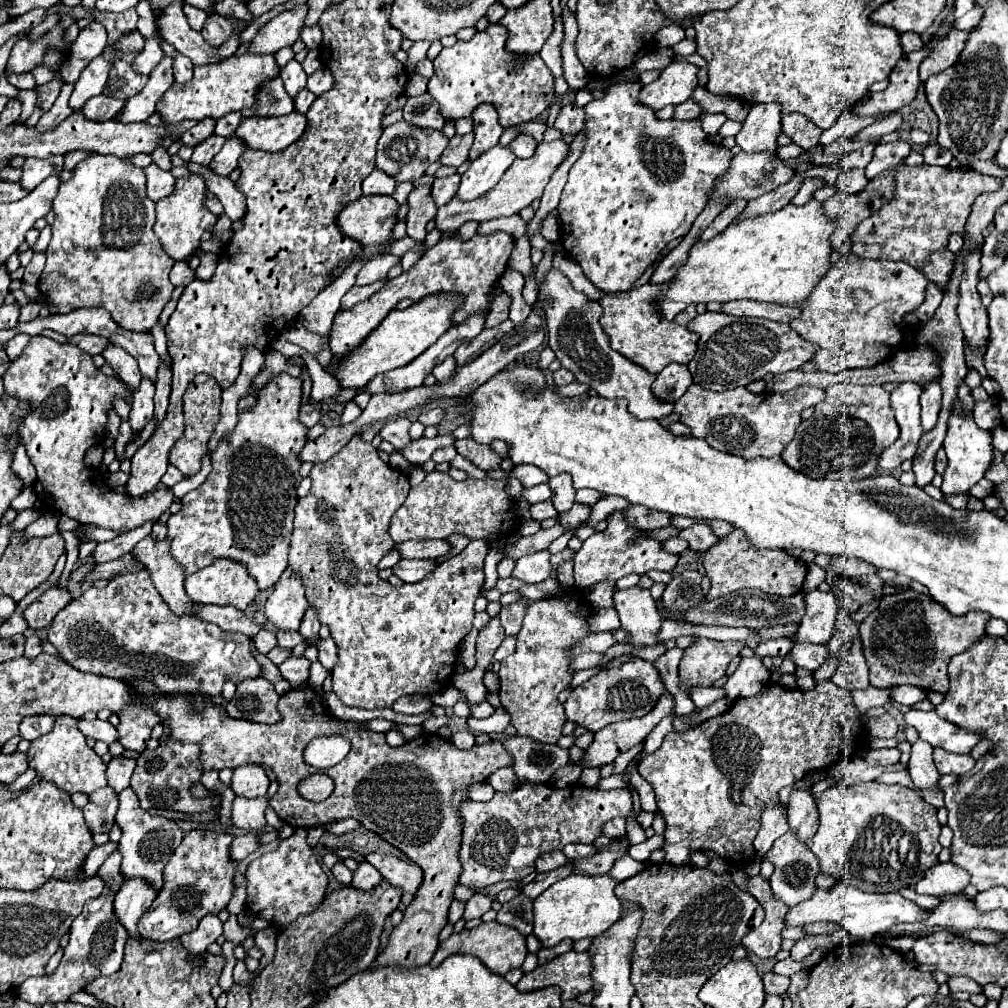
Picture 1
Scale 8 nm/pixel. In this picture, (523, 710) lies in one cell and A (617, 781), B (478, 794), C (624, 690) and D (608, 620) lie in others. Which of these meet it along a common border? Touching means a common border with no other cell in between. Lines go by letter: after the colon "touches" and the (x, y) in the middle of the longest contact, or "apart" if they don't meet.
A: apart
B: apart
C: touches (565, 712)
D: touches (588, 623)

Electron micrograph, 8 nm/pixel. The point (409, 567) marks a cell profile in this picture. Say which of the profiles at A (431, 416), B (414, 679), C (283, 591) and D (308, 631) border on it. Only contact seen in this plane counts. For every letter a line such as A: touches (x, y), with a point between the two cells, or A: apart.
A: apart
B: touches (423, 578)
C: apart
D: apart

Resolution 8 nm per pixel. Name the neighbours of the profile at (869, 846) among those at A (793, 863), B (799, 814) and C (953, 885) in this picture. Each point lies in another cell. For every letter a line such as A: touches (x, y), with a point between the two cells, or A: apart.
A: touches (814, 854)
B: touches (818, 822)
C: touches (923, 874)

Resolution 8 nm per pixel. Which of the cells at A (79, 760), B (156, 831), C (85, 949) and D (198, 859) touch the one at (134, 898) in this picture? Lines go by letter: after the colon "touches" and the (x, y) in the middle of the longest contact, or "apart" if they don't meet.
A: apart
B: touches (144, 881)
C: touches (117, 919)
D: touches (143, 915)

